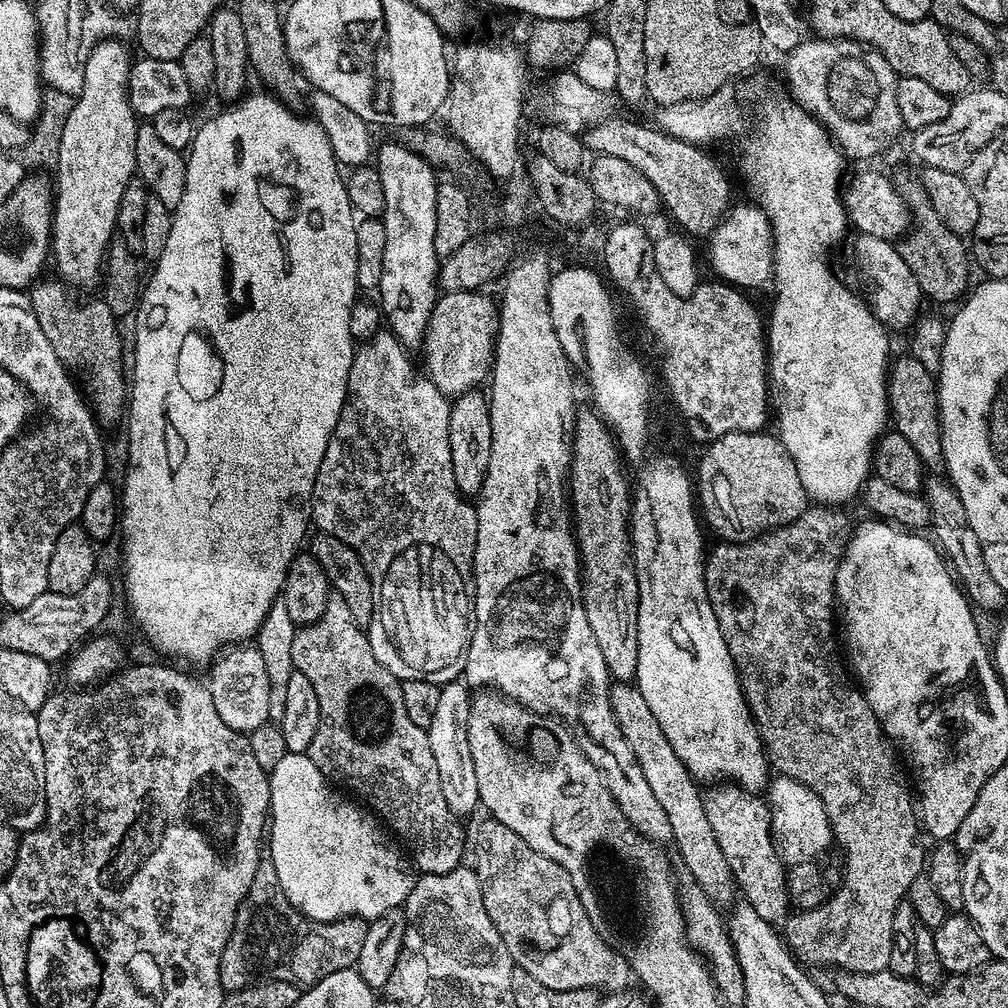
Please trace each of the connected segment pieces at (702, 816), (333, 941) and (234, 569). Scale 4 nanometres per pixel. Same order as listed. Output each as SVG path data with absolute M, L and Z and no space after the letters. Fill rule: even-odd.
M618 682L610 689L611 708L614 710L615 721L618 722L622 738L629 743L630 750L634 753L634 758L638 761L638 766L645 775L646 782L650 785L650 790L654 793L654 798L661 803L662 810L666 813L666 818L670 821L672 842L677 853L692 852L696 844L712 844L714 832L707 821L703 793L698 790L697 781L689 774L681 760L671 749L670 742L666 739L666 734L662 732L661 726L655 721L654 714L650 711L650 706L635 685Z
M261 859L254 882L236 911L232 932L220 959L220 981L226 990L240 992L259 978L311 986L338 970L355 968L368 924L359 918L332 920L321 924L303 916L286 898L271 859Z
M271 94L264 96L245 95L239 102L233 103L225 112L217 114L213 120L195 129L192 146L186 153L186 190L182 190L182 202L171 213L172 225L168 228L168 237L164 240L164 249L156 260L156 269L152 277L143 285L139 293L139 304L134 311L136 318L136 345L130 348L130 395L126 409L126 425L128 424L128 473L124 476L124 493L118 496L118 528L124 531L124 600L128 603L128 612L136 619L142 635L148 639L152 648L161 652L161 657L173 661L185 660L188 664L204 664L220 655L229 646L240 646L251 641L256 631L262 626L270 606L281 599L284 591L284 579L290 570L290 562L301 551L300 543L310 529L310 513L312 511L312 491L314 478L318 478L318 466L322 466L322 457L326 455L326 446L330 446L330 438L334 434L334 426L338 426L338 418L342 414L342 406L346 402L346 390L350 378L350 366L354 355L354 341L350 334L350 310L356 305L358 287L356 271L358 270L358 244L355 242L355 232L358 217L350 206L348 186L342 175L341 165L334 158L334 150L330 150L330 142L315 119L291 112L282 102Z

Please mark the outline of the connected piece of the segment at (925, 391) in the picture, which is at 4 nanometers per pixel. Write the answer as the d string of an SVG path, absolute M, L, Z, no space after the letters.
M905 354L900 361L893 363L890 368L890 379L888 382L888 402L890 405L890 424L891 427L898 434L902 434L902 438L906 438L906 442L910 442L910 446L914 446L914 450L920 455L920 460L924 463L925 469L931 470L933 473L940 474L944 472L944 456L940 453L940 406L936 402L936 380L934 376L927 372L926 367L922 366L922 363L911 354Z

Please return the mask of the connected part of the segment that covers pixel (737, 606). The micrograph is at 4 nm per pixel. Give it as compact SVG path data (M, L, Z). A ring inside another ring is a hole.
M809 506L799 518L786 526L776 528L772 532L763 533L743 544L725 542L725 544L718 545L713 552L711 549L707 553L704 561L704 585L706 586L708 601L714 610L714 618L718 618L722 638L730 650L736 673L740 676L740 685L744 691L748 709L752 711L752 721L756 723L756 729L759 730L764 743L764 750L768 754L769 765L779 775L789 776L805 784L810 790L814 790L814 794L818 794L818 798L828 815L835 843L844 847L844 881L841 882L840 888L838 884L838 887L828 897L825 904L818 904L809 907L807 910L797 911L800 912L797 916L795 914L789 915L782 924L782 927L784 927L784 930L782 928L784 942L788 945L796 960L804 966L812 964L811 966L823 966L825 969L843 969L845 972L883 972L890 962L894 910L898 910L900 903L907 897L914 878L918 878L920 873L925 871L926 848L924 852L923 846L920 845L922 828L918 823L918 808L914 803L914 792L909 781L906 776L906 781L904 781L904 776L900 773L901 761L898 759L898 753L892 741L880 729L878 718L874 714L874 710L870 710L863 691L854 686L846 668L846 673L844 673L844 668L840 665L840 656L836 653L836 644L838 648L838 624L834 619L834 609L837 607L836 571L844 555L844 550L848 546L850 535L850 523L848 524L847 518L840 512L843 511L832 506Z

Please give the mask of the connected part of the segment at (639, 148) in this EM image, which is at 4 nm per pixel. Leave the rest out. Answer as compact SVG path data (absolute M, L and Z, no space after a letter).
M605 118L583 133L582 140L587 151L630 162L630 166L634 166L634 170L638 170L654 186L654 190L660 195L661 205L666 212L668 208L669 214L676 219L675 227L681 233L689 237L711 236L730 207L728 176L720 169L719 162L714 157L707 156L703 147L667 136L655 127L643 128L640 124L616 119Z

